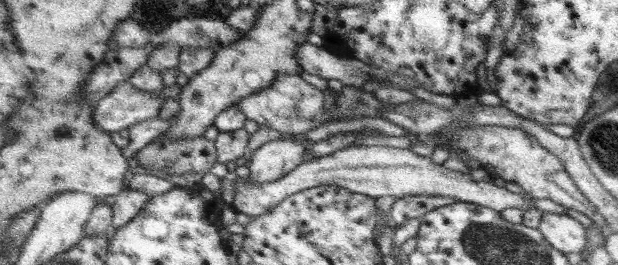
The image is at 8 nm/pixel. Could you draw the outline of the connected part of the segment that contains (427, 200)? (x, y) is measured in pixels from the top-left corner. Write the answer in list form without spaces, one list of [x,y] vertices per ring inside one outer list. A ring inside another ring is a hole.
[[[413,195],[397,198],[389,208],[389,218],[399,227],[407,220],[420,218],[431,210],[453,204],[455,201],[455,198],[437,195]]]

